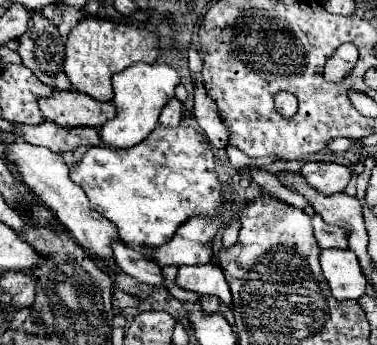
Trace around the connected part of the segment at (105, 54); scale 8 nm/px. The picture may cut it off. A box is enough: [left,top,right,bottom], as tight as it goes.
[65,16,159,102]

